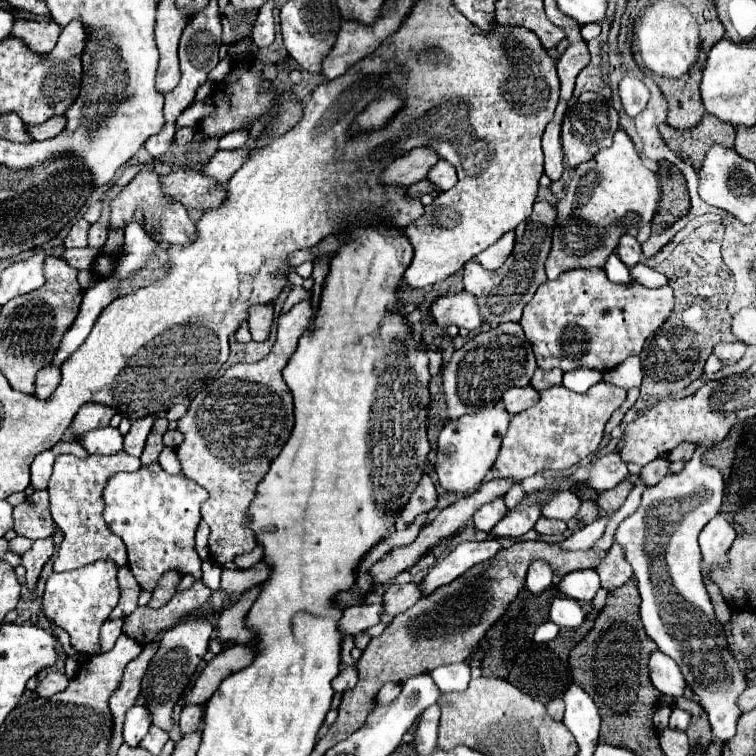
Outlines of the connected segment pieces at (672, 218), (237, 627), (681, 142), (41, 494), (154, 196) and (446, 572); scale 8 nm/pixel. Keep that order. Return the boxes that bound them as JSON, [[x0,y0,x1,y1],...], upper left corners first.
[[651,161,689,235],[215,587,261,643],[659,115,735,169],[13,489,55,539],[111,169,195,245],[421,539,505,595]]

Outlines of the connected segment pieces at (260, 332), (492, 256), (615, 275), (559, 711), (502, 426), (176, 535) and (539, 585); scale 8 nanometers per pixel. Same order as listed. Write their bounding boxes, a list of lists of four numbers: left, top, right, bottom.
[[249,305,273,341],[477,231,515,271],[603,253,633,283],[547,699,565,721],[435,403,511,493],[103,463,207,591],[527,559,553,595]]

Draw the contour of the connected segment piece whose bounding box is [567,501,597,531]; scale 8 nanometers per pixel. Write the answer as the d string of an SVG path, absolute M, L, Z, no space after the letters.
M585 501L585 503L581 505L579 513L577 513L571 521L567 521L567 527L569 527L571 531L577 531L577 529L585 527L587 523L593 523L595 519L597 519L597 505L595 505L593 501Z

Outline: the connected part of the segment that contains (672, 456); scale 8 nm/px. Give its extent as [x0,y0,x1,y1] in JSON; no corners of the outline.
[669,443,695,461]

